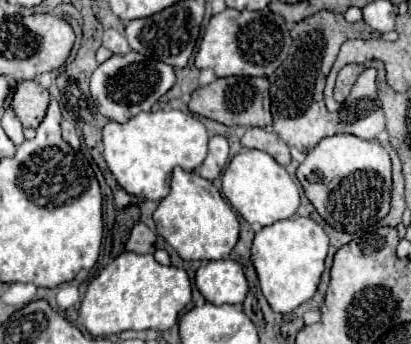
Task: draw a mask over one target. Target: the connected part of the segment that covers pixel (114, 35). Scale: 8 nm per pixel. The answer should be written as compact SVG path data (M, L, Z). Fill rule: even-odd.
M105 30L105 34L103 34L103 46L109 48L113 54L121 54L121 56L131 50L129 44L127 44L127 40L125 40L125 36L121 32L117 32L117 30Z

